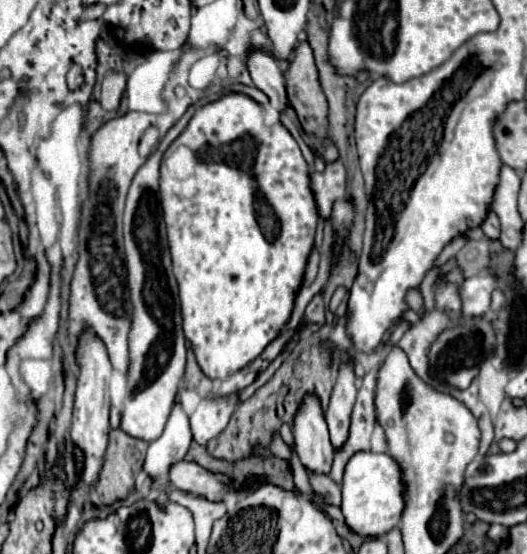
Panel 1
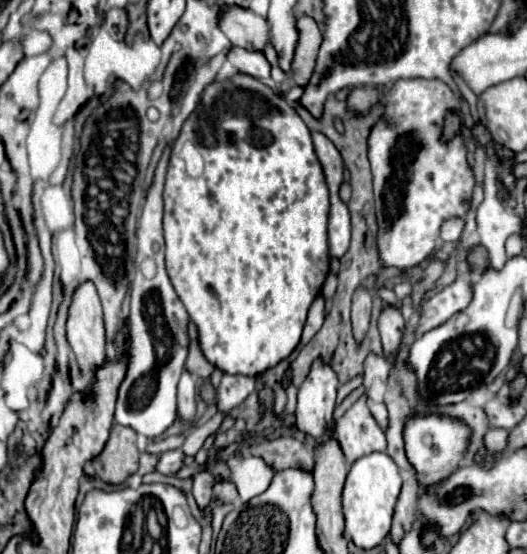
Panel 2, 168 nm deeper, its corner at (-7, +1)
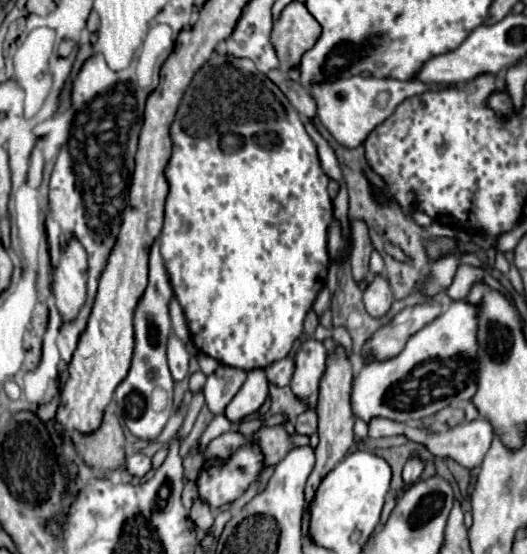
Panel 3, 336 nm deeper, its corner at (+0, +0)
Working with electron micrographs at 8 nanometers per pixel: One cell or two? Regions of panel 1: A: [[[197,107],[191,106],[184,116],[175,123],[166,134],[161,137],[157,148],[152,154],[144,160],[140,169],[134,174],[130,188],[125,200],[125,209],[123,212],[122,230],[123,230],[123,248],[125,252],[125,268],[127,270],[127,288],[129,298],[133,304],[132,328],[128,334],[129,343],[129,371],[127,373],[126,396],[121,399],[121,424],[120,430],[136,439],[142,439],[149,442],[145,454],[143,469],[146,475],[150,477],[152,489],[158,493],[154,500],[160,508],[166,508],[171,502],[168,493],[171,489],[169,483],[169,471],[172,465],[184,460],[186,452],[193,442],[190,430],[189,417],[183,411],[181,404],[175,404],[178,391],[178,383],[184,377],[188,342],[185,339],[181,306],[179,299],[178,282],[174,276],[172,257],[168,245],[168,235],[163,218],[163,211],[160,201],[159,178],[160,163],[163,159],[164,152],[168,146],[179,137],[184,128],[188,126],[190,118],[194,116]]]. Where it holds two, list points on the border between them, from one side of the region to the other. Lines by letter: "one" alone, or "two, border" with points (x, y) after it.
A: two, border (175, 404), (169, 412), (161, 433), (149, 442)

